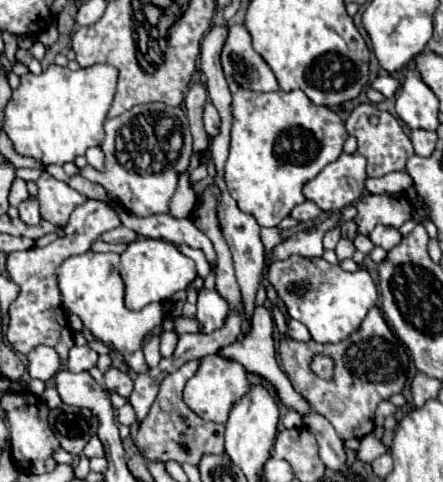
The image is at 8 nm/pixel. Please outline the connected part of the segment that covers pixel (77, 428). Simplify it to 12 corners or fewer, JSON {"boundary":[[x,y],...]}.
{"boundary":[[61,405],[49,427],[65,451],[81,455],[99,421],[87,409]]}

